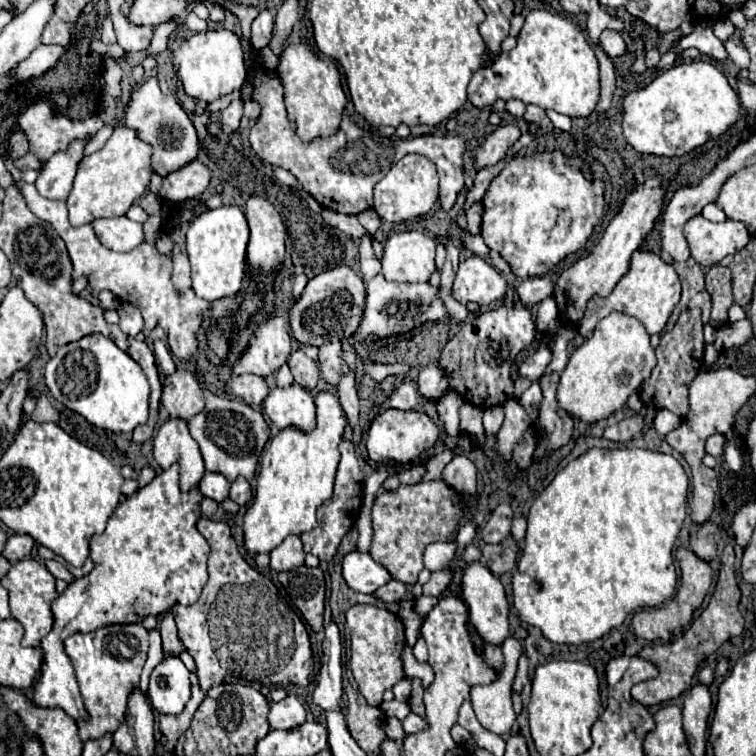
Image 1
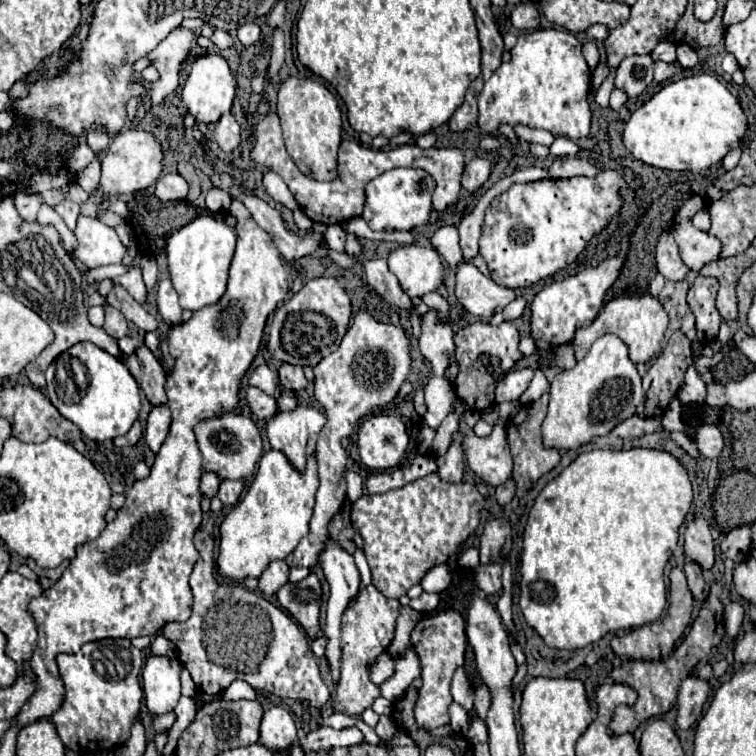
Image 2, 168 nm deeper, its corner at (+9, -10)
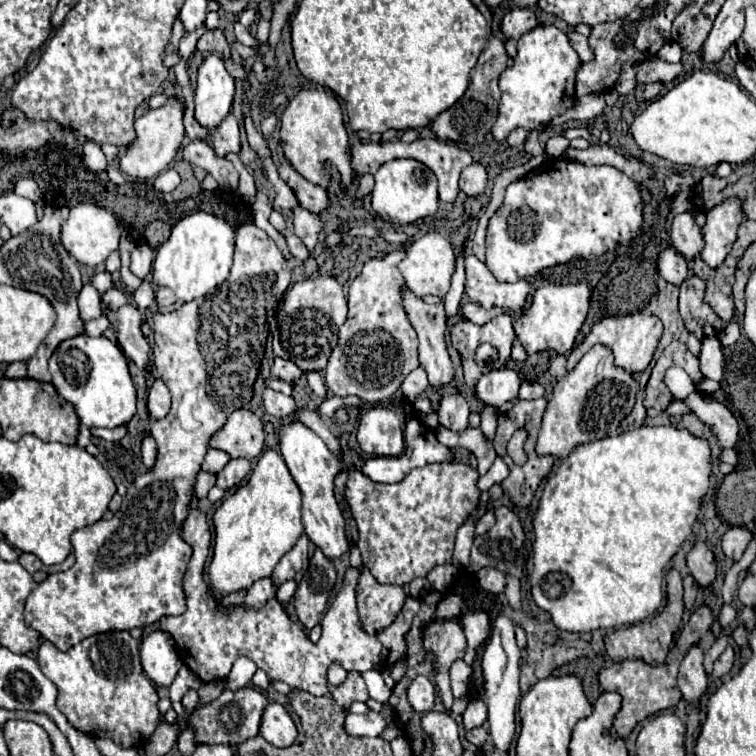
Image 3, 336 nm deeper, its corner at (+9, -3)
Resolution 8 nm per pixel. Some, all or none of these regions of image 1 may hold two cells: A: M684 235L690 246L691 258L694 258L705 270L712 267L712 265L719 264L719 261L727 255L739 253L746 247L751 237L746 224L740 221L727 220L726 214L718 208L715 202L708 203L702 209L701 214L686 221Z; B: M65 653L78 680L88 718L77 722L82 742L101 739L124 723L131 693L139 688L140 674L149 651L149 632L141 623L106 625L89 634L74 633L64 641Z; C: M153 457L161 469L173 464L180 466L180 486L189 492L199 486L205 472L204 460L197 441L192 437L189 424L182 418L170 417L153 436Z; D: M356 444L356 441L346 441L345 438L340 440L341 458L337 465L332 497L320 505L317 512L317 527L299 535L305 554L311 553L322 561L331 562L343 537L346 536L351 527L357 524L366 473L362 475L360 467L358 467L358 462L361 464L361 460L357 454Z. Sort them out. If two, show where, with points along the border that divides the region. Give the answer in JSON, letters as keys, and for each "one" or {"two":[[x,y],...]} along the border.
{"A":{"two":[[701,213],[712,221],[727,220]]},"B":"one","C":"one","D":"one"}

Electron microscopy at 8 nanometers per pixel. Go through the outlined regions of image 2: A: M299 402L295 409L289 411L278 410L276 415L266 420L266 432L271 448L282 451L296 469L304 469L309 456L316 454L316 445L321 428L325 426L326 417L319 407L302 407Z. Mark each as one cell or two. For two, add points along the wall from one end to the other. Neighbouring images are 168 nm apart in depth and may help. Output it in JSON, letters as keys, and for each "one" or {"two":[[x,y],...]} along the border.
{"A":"one"}

